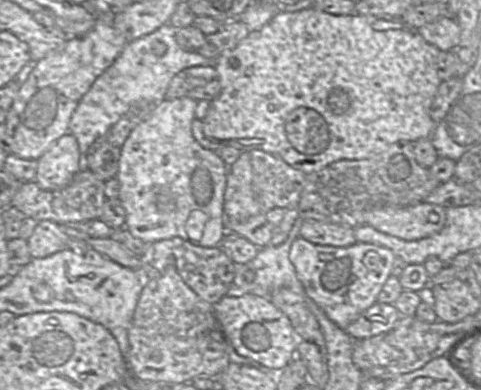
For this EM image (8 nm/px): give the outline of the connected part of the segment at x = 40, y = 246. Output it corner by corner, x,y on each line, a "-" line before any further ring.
50,220
38,222
28,239
28,247
32,259
44,258
67,248
70,237
59,224

